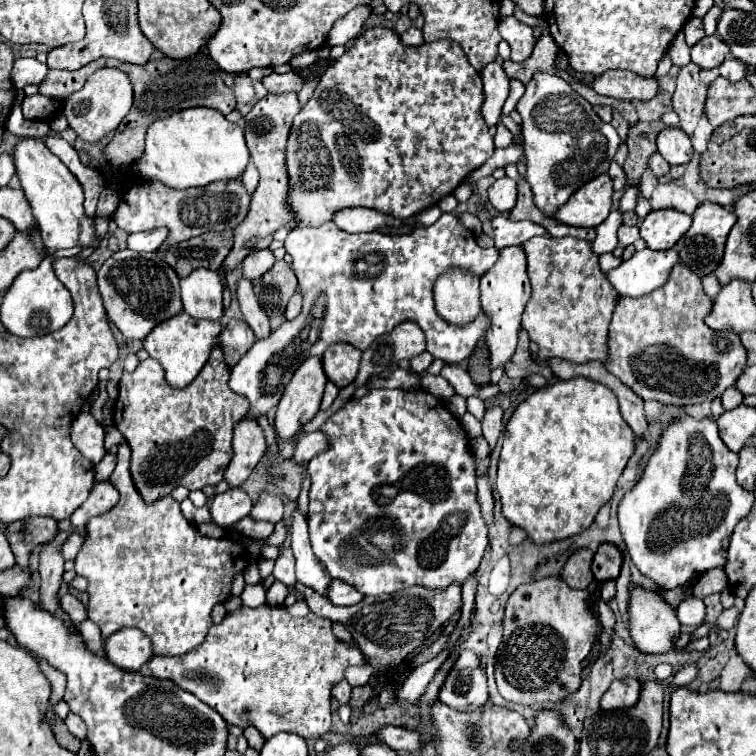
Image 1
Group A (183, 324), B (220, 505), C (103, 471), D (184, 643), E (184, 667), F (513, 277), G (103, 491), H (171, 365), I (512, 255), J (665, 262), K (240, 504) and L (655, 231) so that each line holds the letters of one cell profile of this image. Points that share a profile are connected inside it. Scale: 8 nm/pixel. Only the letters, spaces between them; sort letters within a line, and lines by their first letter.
A H
B K
C
D
E
F I
G
J
L

